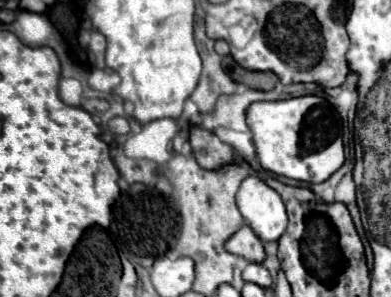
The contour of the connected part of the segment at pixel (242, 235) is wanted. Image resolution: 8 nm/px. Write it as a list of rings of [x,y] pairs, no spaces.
[[[247,225],[239,227],[239,231],[235,231],[235,235],[231,235],[231,239],[227,239],[225,247],[227,247],[229,253],[241,255],[247,261],[261,263],[265,259],[265,251],[263,251],[261,239]]]

